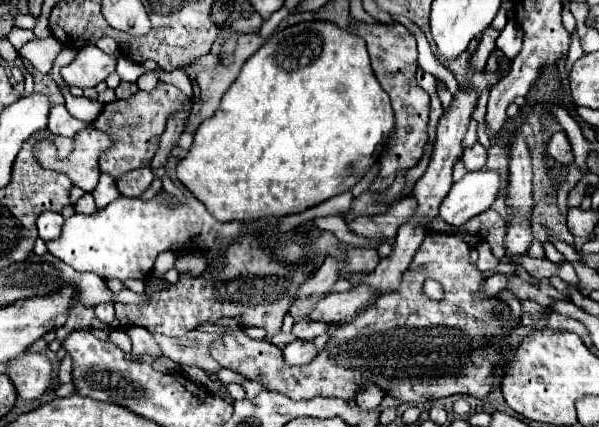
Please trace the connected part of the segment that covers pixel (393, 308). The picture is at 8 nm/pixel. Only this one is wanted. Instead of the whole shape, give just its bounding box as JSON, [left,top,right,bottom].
[212,233,518,403]

